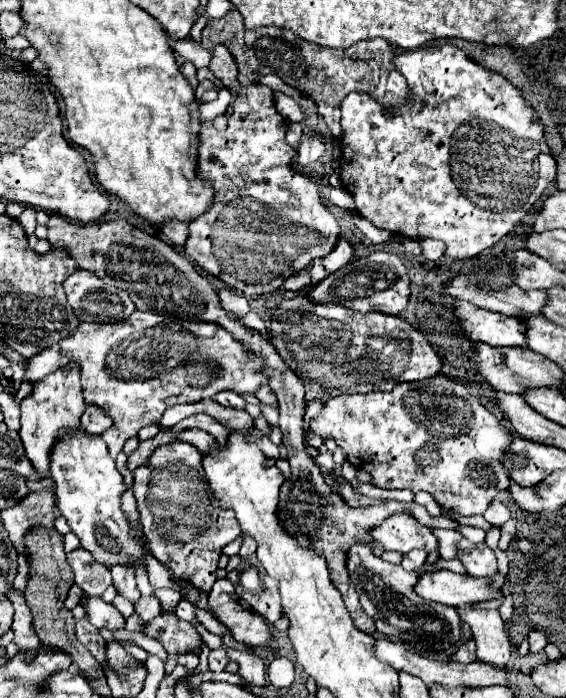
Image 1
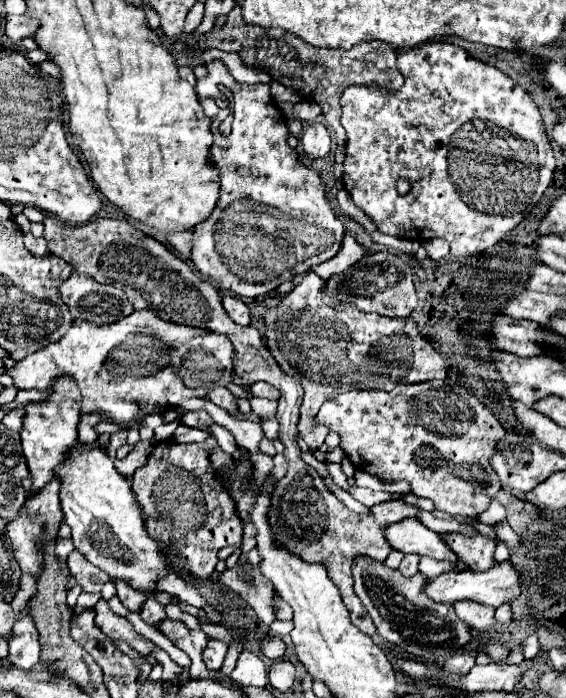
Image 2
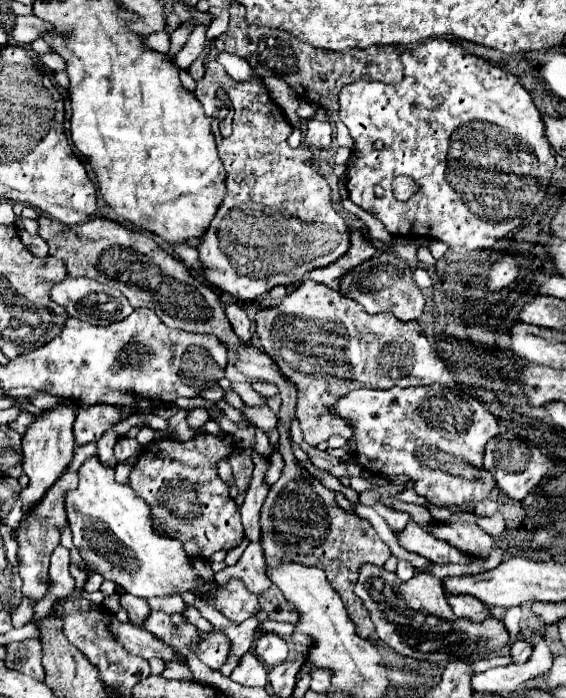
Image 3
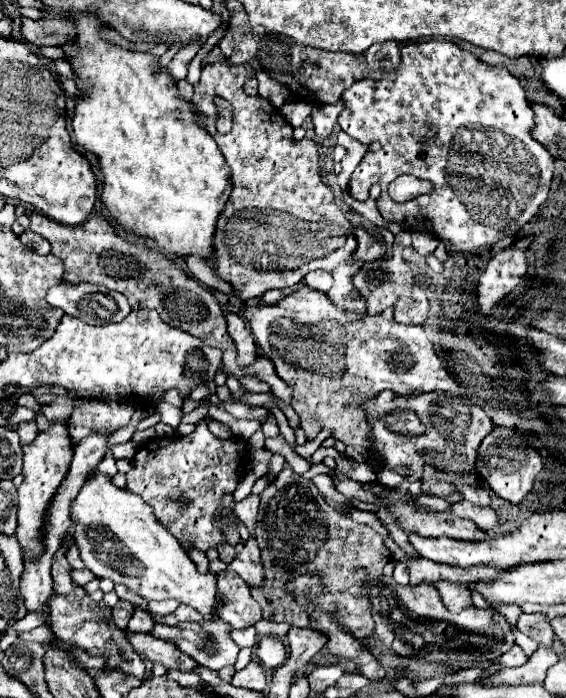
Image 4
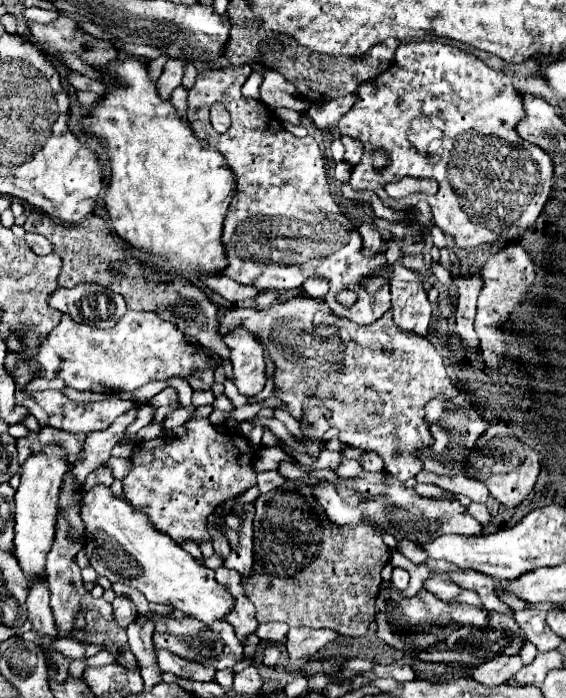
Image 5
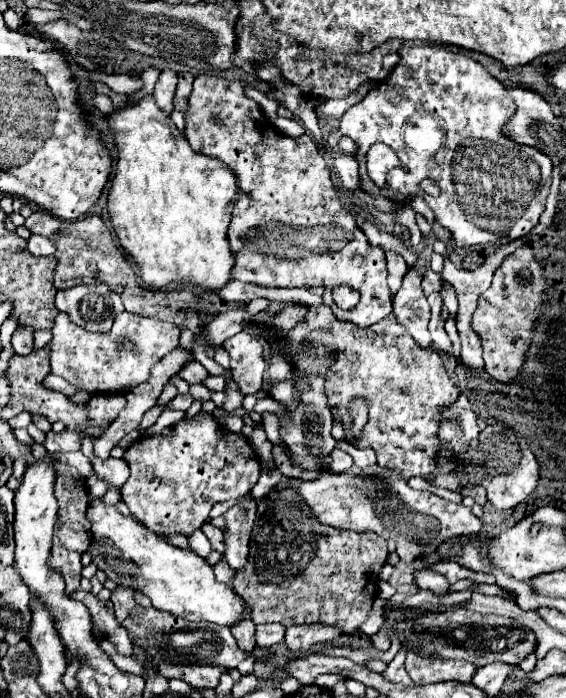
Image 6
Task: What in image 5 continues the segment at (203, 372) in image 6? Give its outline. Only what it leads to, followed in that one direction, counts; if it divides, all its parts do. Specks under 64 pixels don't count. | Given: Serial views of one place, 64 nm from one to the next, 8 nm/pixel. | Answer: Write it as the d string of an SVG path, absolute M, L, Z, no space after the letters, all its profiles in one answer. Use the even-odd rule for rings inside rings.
M206 370L206 372L194 372L194 374L190 374L188 384L192 386L194 392L212 390L212 384L214 384L214 372L212 372L212 370Z

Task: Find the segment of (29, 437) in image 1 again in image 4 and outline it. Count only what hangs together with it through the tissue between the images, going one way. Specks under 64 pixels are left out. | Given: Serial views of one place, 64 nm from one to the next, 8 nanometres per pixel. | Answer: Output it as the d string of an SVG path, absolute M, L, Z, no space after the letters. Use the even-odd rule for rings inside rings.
M50 420L48 428L44 432L38 432L38 436L26 444L24 448L24 482L18 488L18 528L16 536L26 556L38 556L42 550L42 528L44 528L44 512L48 510L48 502L54 496L56 488L60 486L60 480L68 472L68 464L72 462L72 438L68 434L68 420Z

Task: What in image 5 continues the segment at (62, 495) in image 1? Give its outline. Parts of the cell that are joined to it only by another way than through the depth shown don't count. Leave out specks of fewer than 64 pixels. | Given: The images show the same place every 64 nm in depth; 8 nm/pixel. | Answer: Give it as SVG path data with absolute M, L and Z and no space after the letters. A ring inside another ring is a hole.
M98 484L92 490L82 492L80 518L86 524L84 552L90 566L100 576L140 590L148 602L172 604L206 624L224 620L224 616L232 610L234 598L216 582L214 570L194 560L170 536L152 528L152 522L144 516L144 512L140 512L140 508L132 508L132 502L114 496L108 486Z

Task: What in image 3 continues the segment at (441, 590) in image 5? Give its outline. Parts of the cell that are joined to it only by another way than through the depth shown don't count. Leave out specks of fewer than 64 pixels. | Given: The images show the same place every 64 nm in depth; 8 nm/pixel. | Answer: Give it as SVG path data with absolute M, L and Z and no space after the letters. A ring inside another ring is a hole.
M448 596L448 604L452 606L458 618L486 620L490 616L490 608L480 600L476 600L474 596Z

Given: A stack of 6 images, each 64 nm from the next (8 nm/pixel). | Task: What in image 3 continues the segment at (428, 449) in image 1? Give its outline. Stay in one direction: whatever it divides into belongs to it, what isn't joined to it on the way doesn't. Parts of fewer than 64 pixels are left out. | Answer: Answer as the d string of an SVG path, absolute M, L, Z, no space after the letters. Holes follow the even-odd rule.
M416 386L416 388L358 388L342 396L332 408L330 414L344 418L352 426L352 438L346 442L350 454L362 466L362 470L374 476L408 476L414 482L418 496L424 496L438 508L460 508L460 512L474 512L478 502L490 498L490 492L496 488L492 472L484 470L484 448L488 440L500 434L496 418L484 408L482 402L470 398L460 388L448 386Z

